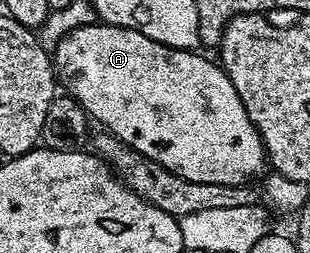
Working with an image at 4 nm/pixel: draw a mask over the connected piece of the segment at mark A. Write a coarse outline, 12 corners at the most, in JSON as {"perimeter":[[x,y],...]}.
{"perimeter":[[96,22],[55,47],[92,121],[191,182],[263,140],[214,59]]}

